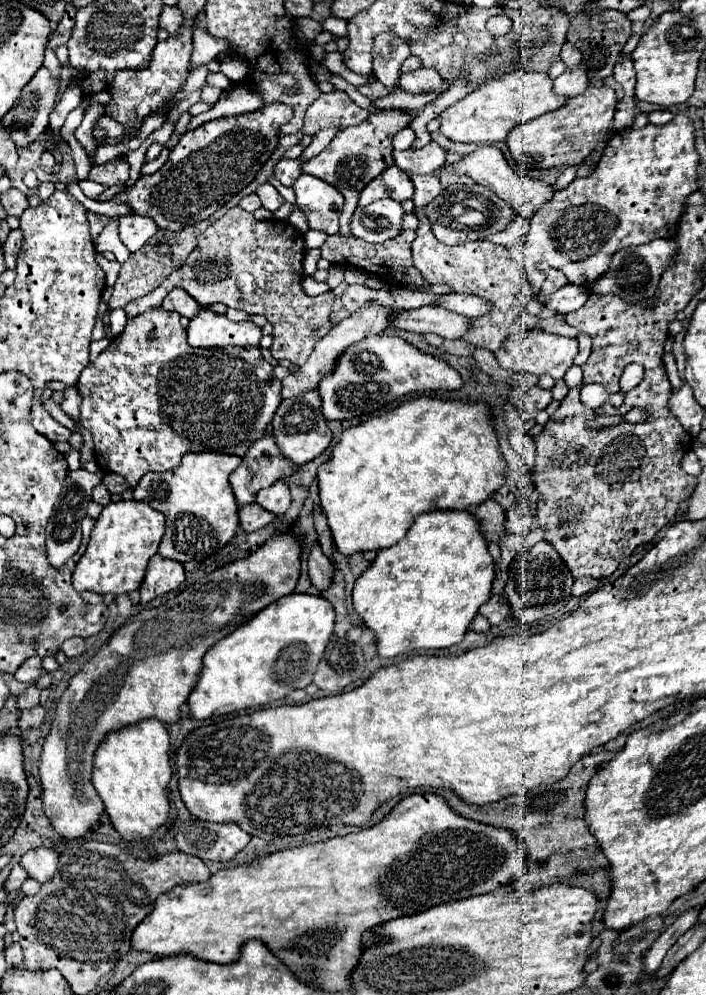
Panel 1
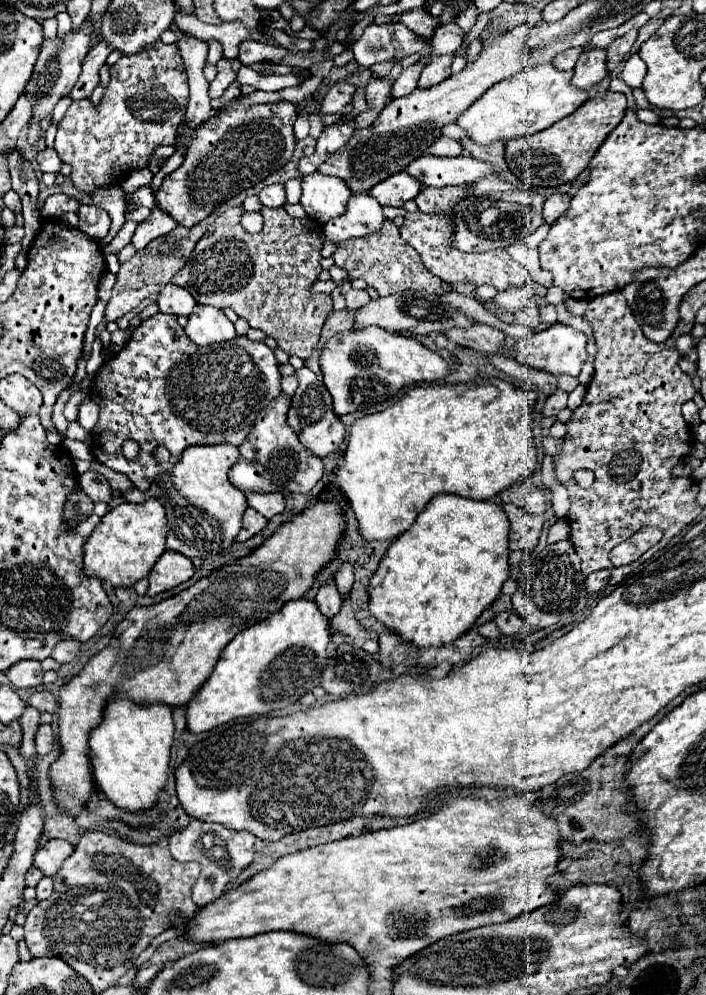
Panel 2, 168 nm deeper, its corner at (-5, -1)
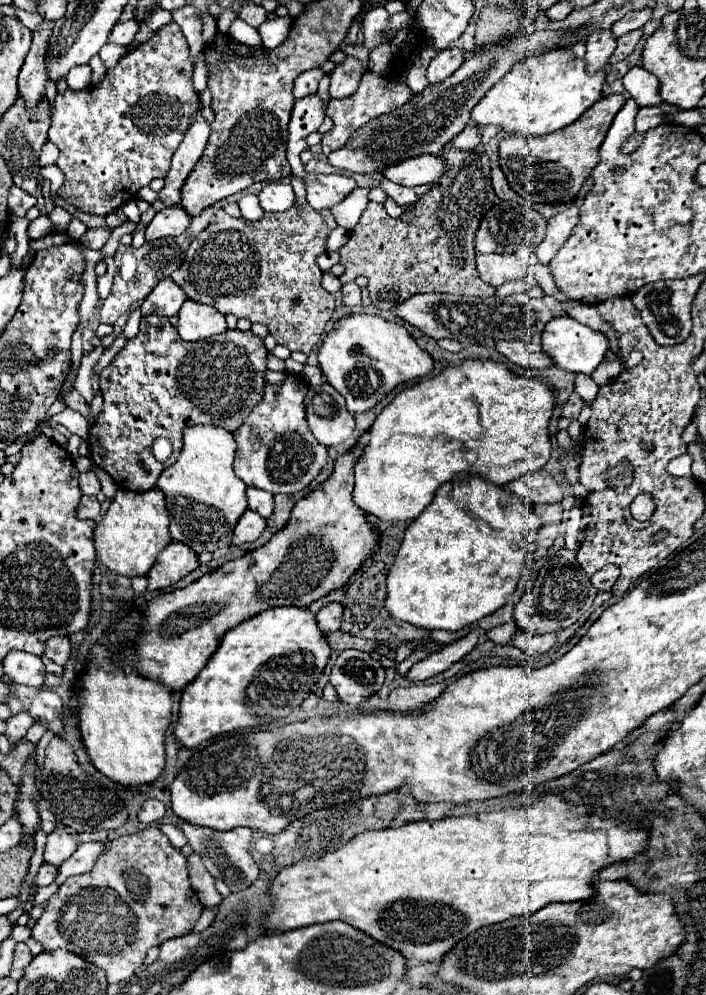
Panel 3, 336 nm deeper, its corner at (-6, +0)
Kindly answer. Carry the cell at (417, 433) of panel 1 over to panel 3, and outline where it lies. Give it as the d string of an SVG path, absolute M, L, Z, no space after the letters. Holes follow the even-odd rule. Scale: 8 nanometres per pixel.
M467 359L459 367L447 367L437 377L423 379L401 391L377 415L369 429L371 441L355 463L353 501L367 515L399 523L413 521L431 503L437 487L455 473L473 473L493 485L507 485L521 475L539 471L551 455L549 419L553 393L547 383L511 373L503 363Z

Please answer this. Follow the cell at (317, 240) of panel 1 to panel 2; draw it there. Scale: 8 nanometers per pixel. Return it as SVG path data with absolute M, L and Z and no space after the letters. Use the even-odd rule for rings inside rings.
M368 192L352 194L346 204L346 212L324 224L324 238L342 242L346 238L366 236L372 230L378 230L384 220L386 218L382 214L382 206Z

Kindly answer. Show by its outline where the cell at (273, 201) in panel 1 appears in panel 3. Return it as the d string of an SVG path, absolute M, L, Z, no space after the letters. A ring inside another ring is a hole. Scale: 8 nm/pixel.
M285 181L269 183L261 189L259 201L265 211L287 211L295 203L293 187L291 183L285 183Z

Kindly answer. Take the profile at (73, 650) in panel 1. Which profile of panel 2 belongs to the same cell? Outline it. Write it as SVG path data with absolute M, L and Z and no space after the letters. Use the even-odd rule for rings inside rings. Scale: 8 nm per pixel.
M60 640L60 642L54 646L54 652L52 652L50 656L52 656L56 662L66 664L66 662L70 662L70 660L76 658L78 648L80 648L80 642L78 642L78 640Z

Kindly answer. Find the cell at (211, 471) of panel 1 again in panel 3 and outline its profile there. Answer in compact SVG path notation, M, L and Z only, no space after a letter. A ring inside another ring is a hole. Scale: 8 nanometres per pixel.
M187 427L183 433L183 451L171 467L167 467L159 481L157 489L165 493L167 511L169 511L169 531L173 541L179 541L193 549L197 555L203 551L215 551L219 547L231 545L233 527L247 509L245 489L247 485L235 475L235 439L229 431L219 427Z

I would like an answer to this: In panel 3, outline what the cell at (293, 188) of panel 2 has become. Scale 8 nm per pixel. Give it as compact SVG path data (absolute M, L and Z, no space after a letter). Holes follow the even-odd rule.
M311 93L311 97L303 97L295 101L291 121L289 121L289 141L287 141L287 161L293 169L293 177L305 181L305 169L299 159L299 153L307 149L305 137L319 129L325 119L323 99L319 93Z

